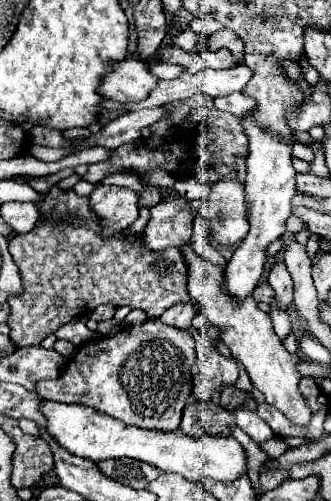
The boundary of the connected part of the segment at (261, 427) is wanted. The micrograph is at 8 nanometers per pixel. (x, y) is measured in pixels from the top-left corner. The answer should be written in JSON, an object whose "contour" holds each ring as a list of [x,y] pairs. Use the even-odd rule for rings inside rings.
{"contour":[[[248,397],[248,399],[244,401],[244,405],[242,405],[240,409],[236,409],[234,413],[236,413],[236,425],[238,425],[242,431],[246,431],[246,433],[260,445],[260,443],[264,443],[266,439],[272,439],[274,433],[272,433],[272,429],[254,413],[254,409],[256,409],[256,401],[254,401],[252,397]]]}

